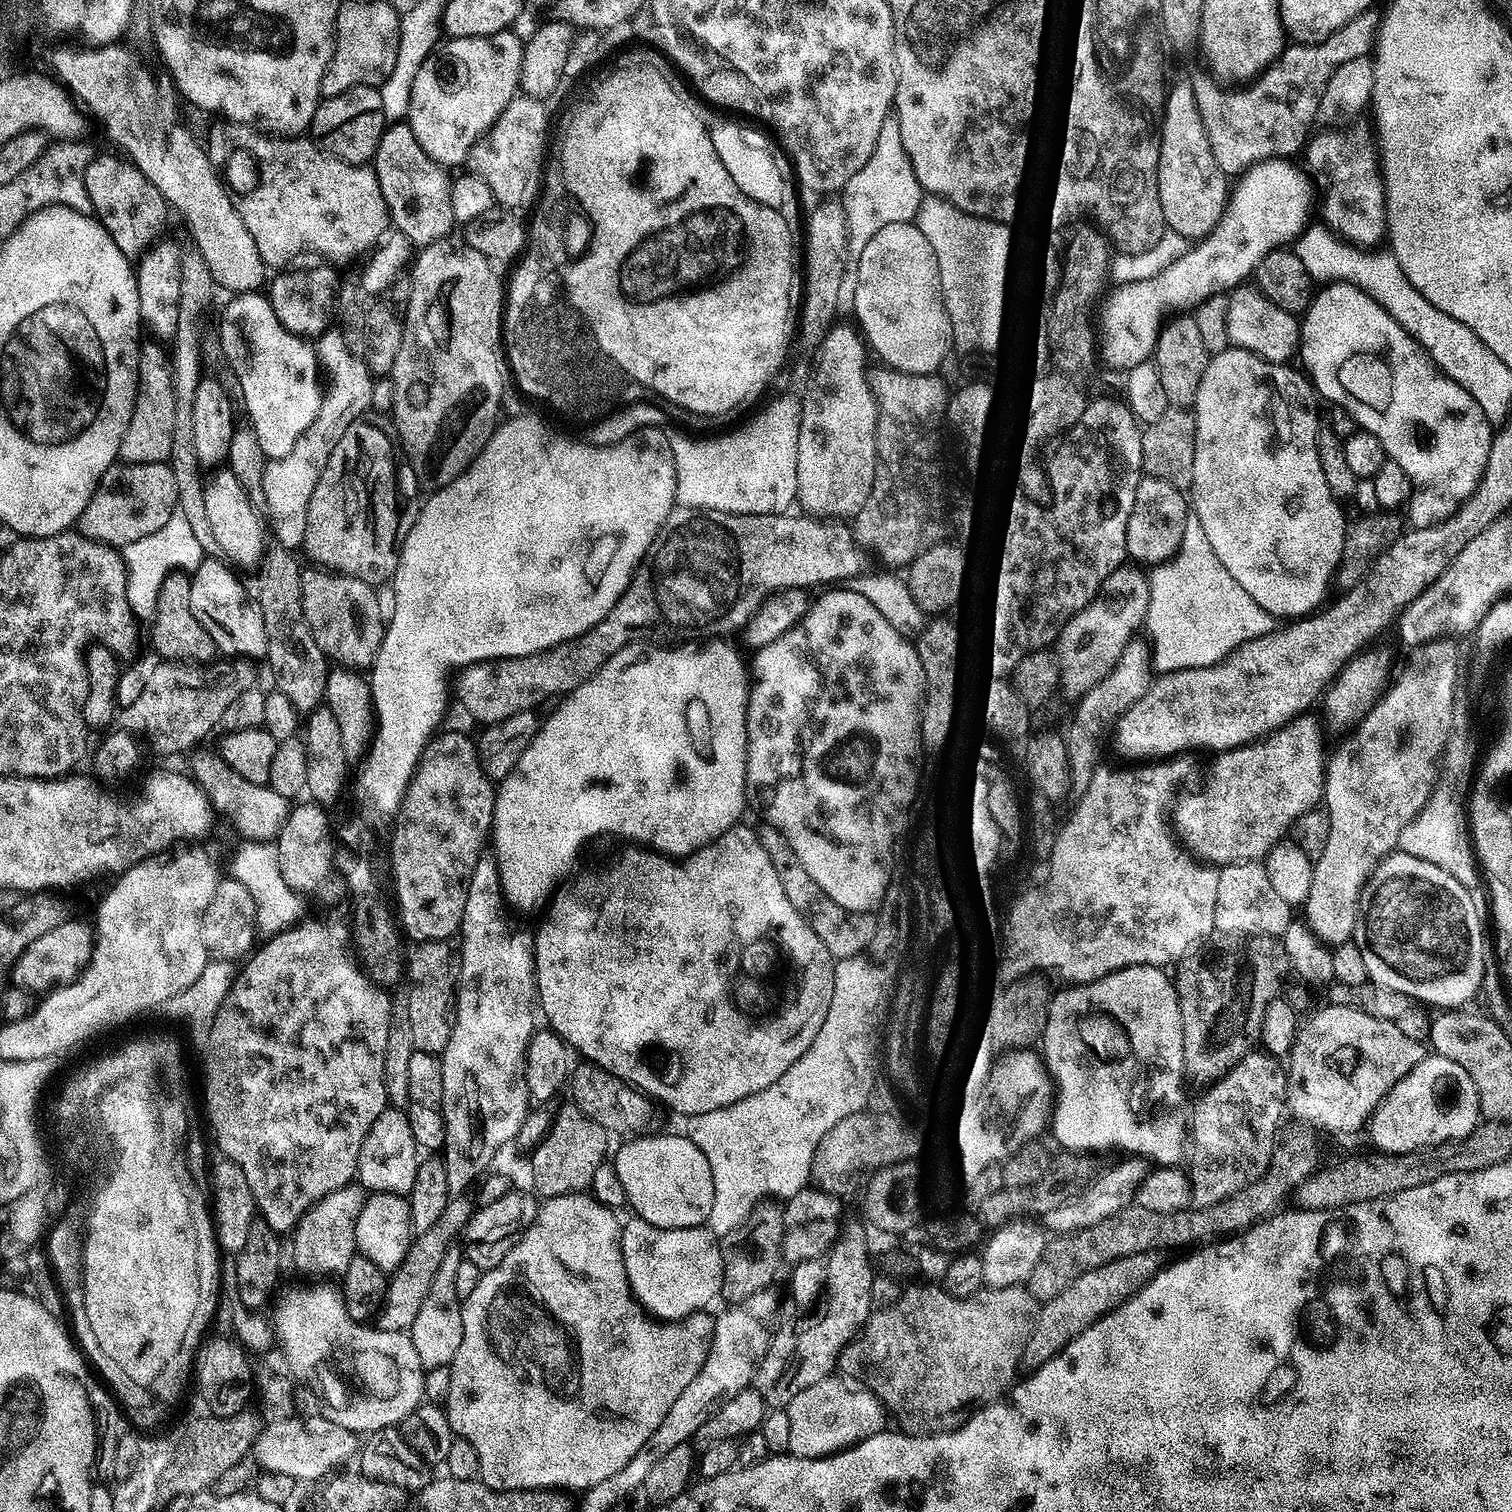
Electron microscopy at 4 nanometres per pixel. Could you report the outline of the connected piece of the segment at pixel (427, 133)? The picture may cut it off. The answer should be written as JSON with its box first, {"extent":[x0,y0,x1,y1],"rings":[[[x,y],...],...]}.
{"extent":[406,30,524,170],"rings":[[[505,30],[493,36],[445,39],[436,51],[428,55],[426,62],[422,62],[418,74],[414,74],[406,123],[414,132],[418,146],[422,146],[422,150],[434,162],[443,164],[445,169],[452,170],[455,164],[465,163],[475,140],[487,131],[498,114],[512,101],[512,97],[517,95],[524,46],[521,37],[516,37],[514,33],[515,31]]]}

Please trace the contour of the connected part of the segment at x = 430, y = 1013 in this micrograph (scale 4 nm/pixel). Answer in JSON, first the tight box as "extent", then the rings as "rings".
{"extent":[406,940,460,1053],"rings":[[[425,940],[417,943],[412,957],[406,960],[406,984],[410,1027],[414,1030],[414,1046],[418,1052],[443,1053],[450,1042],[456,1021],[456,985],[460,978],[460,954],[449,941]]]}

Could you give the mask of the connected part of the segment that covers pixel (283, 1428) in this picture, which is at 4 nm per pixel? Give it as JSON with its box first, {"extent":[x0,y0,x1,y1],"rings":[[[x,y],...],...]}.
{"extent":[251,1418,357,1482],"rings":[[[291,1418],[274,1421],[259,1429],[251,1455],[261,1465],[263,1471],[274,1474],[290,1474],[297,1482],[320,1480],[327,1472],[335,1470],[339,1464],[353,1459],[357,1453],[357,1433],[338,1426],[327,1418]]]}

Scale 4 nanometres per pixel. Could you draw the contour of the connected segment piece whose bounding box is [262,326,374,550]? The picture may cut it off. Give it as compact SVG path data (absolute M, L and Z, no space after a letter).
M329 326L322 335L315 337L314 347L323 379L328 379L328 389L323 389L314 422L306 426L298 442L294 442L291 447L290 454L277 460L268 460L262 474L262 508L265 508L263 511L266 513L271 539L273 536L276 539L273 541L279 547L289 550L299 549L303 545L310 494L314 494L314 486L318 486L318 478L322 470L326 470L330 454L334 454L334 446L342 442L342 434L346 434L351 424L361 419L372 406L373 377L363 359L350 354L339 327Z

